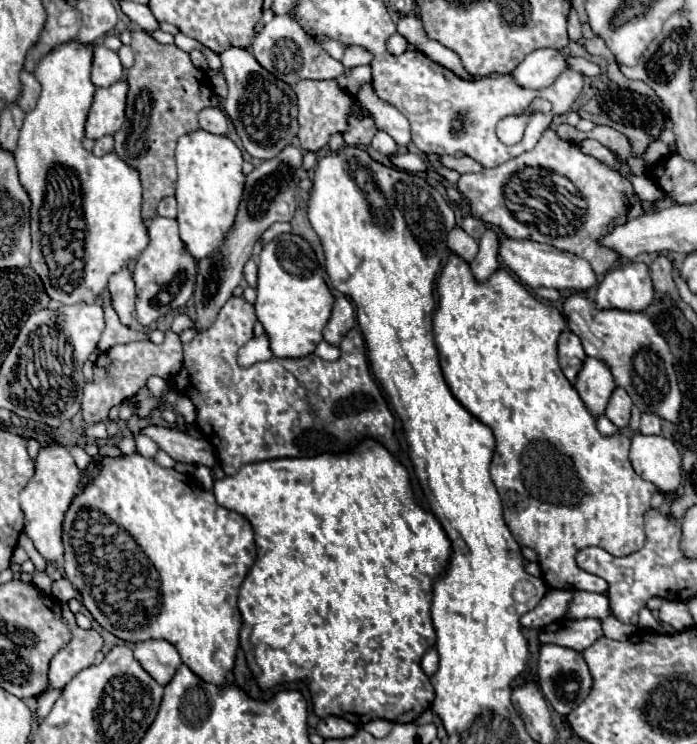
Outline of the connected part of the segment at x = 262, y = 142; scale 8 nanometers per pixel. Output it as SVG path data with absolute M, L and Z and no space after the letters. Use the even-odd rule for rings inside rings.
M228 49L220 55L222 73L228 83L228 97L224 111L232 119L244 149L254 159L274 159L286 145L290 145L298 133L298 107L296 93L284 81L278 81L272 73L262 69L250 49Z

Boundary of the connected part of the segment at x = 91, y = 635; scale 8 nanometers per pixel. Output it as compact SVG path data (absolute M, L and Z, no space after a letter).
M62 603L62 617L72 629L72 641L52 657L48 669L48 687L44 689L44 693L52 689L62 689L78 671L90 667L96 653L102 649L100 633L96 633L94 629L80 629L66 603Z

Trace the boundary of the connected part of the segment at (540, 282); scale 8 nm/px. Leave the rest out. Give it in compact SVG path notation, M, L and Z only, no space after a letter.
M500 237L500 257L502 261L532 289L536 287L552 287L558 291L574 289L574 291L586 291L596 285L596 275L590 267L590 263L574 253L554 249L552 245L542 245L536 241L524 241L524 239L512 239L512 237Z

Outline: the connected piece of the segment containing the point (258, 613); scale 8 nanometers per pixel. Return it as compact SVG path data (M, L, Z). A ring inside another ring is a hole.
M366 441L354 449L354 453L346 453L342 457L334 457L332 453L324 453L322 457L304 457L304 459L274 459L248 463L234 477L224 477L214 483L214 495L218 505L240 513L248 519L254 531L256 543L256 561L252 571L248 571L244 583L240 585L238 607L242 613L242 631L240 631L240 647L246 655L246 663L252 671L254 681L262 691L268 691L280 683L306 683L312 707L318 717L336 715L344 717L350 723L368 723L374 719L386 719L392 723L414 723L426 709L430 709L434 701L434 689L430 685L428 675L420 667L420 659L436 643L436 633L431 619L432 585L446 571L452 555L452 543L446 537L440 521L424 511L414 497L408 471L376 441Z

